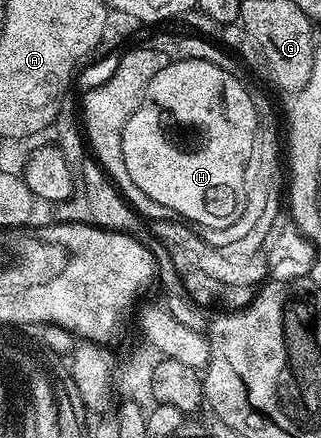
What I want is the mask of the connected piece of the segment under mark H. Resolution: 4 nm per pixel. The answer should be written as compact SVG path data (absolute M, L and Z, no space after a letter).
M174 60L162 70L158 70L158 74L154 74L154 82L150 82L150 86L146 90L144 101L136 107L130 122L126 122L126 130L122 130L122 134L118 137L118 151L120 157L124 159L131 187L142 190L142 194L154 198L154 202L158 202L162 206L170 206L177 217L183 218L201 229L230 227L242 214L246 202L246 189L243 184L250 176L251 151L254 145L256 126L251 91L248 88L244 89L244 82L241 77L226 74L226 70L218 70L218 66L210 66L210 62L201 60Z

